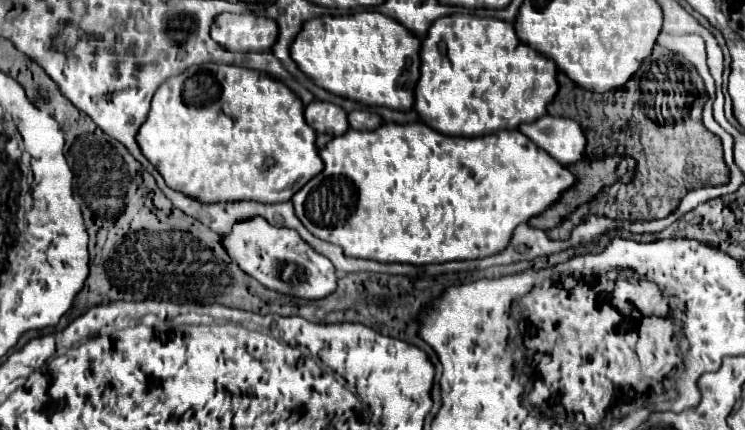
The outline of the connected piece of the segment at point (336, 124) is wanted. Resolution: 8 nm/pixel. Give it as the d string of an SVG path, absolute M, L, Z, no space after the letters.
M314 99L310 105L306 105L304 119L316 133L340 135L348 131L348 119L344 109L328 101Z

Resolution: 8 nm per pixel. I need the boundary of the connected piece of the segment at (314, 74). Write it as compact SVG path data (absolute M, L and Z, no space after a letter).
M376 11L310 19L306 21L306 25L300 29L300 35L296 35L290 45L292 61L318 87L364 105L382 105L396 111L408 111L414 105L414 89L420 77L418 53L420 53L420 41L412 33L408 33L404 25Z

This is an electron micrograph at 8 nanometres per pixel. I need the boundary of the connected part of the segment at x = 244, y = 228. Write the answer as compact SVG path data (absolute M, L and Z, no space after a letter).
M254 217L252 221L244 221L244 225L236 225L224 239L224 245L228 245L228 253L236 257L240 269L256 277L268 289L304 299L324 299L336 291L336 269L332 269L332 263L320 257L320 253L312 253L292 229L276 229L262 217Z

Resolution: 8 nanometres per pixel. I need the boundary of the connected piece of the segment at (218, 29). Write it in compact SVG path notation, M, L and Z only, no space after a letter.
M220 13L212 23L210 37L226 51L270 51L278 37L278 25L268 17Z

